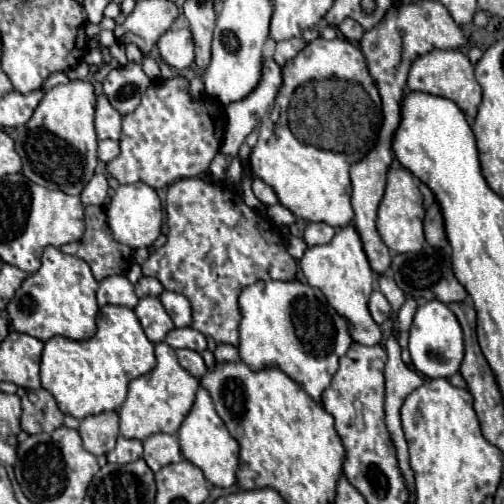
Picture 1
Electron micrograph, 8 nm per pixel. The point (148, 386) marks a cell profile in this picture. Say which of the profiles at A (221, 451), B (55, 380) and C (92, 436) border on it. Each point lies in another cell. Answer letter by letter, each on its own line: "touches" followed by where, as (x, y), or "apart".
A: touches (188, 411)
B: touches (139, 376)
C: touches (118, 423)

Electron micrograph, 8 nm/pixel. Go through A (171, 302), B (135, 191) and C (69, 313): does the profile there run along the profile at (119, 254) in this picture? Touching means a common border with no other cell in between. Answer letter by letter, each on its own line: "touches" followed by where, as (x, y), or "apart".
A: apart
B: touches (112, 235)
C: touches (82, 260)

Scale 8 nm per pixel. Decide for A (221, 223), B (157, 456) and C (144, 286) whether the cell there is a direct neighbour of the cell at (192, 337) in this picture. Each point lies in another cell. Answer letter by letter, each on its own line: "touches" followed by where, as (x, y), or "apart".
A: touches (199, 331)
B: apart
C: apart

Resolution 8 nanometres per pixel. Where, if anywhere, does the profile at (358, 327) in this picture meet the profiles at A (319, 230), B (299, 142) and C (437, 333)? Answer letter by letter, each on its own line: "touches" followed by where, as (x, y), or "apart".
A: touches (325, 242)
B: touches (343, 226)
C: apart

